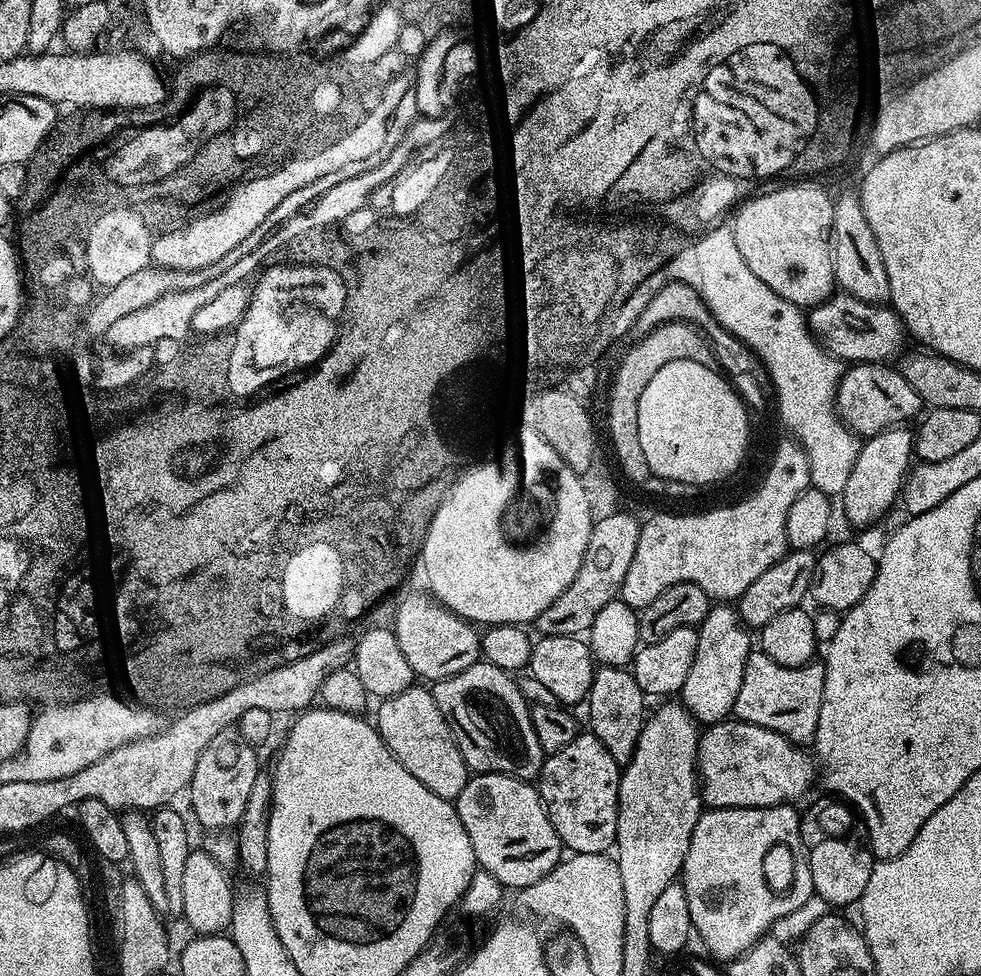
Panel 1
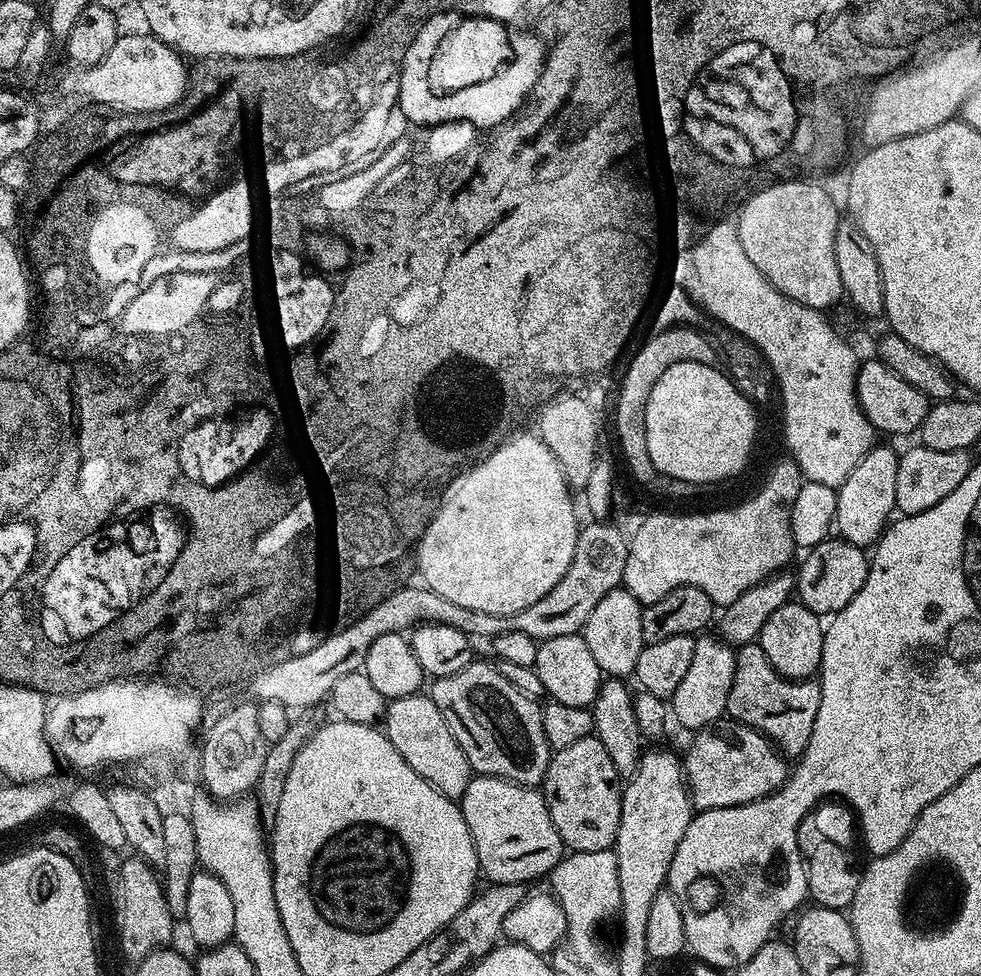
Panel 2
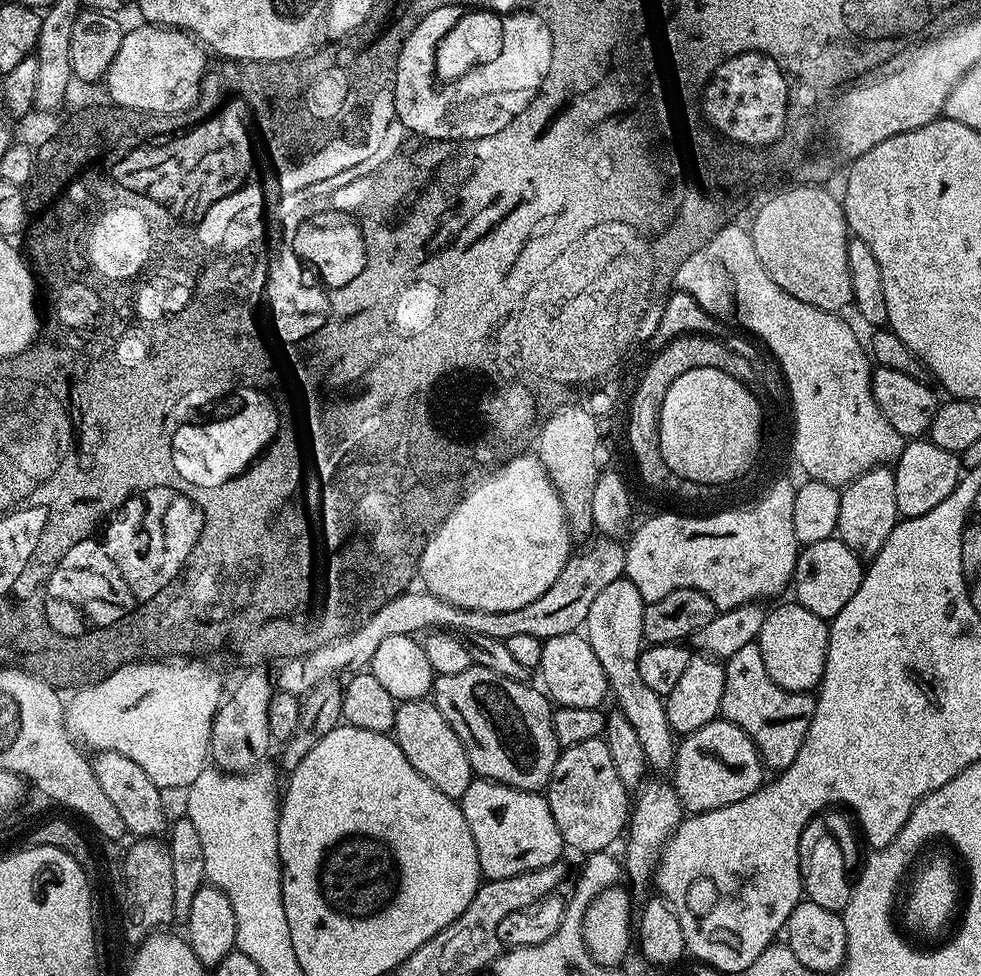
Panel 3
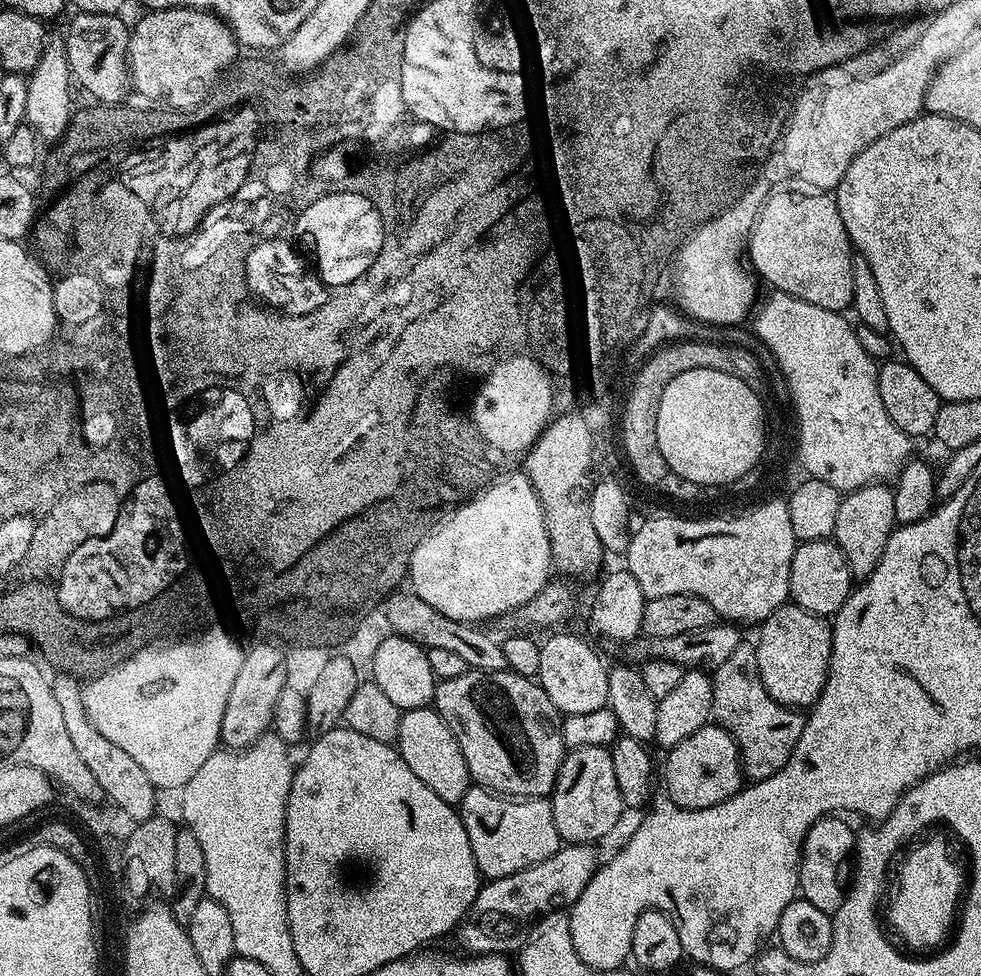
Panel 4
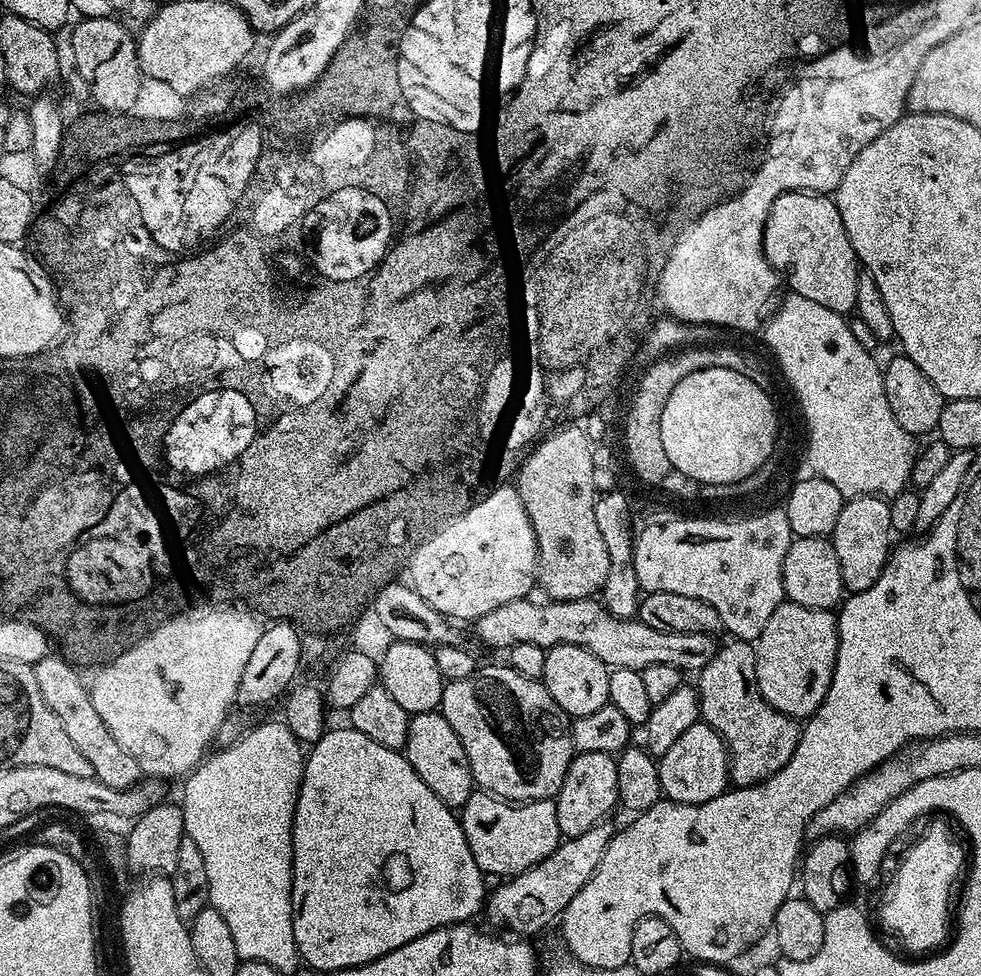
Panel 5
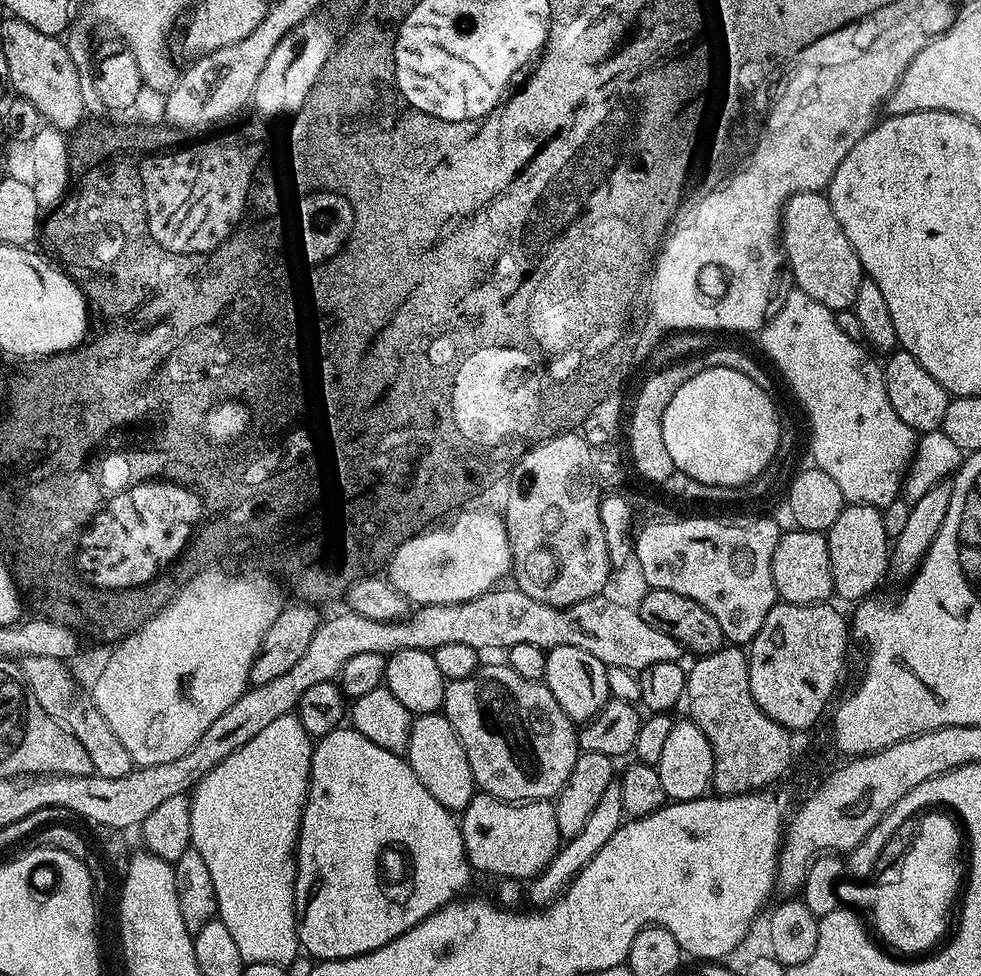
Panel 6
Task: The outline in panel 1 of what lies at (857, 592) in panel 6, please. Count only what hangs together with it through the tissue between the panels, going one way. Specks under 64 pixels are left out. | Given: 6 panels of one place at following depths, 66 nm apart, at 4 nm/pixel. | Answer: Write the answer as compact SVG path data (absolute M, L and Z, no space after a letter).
M911 427L887 428L877 436L867 437L860 445L858 462L854 462L854 470L850 470L850 479L842 493L845 518L856 528L868 528L878 523L891 510L892 503L895 500L897 503L913 460L914 432Z

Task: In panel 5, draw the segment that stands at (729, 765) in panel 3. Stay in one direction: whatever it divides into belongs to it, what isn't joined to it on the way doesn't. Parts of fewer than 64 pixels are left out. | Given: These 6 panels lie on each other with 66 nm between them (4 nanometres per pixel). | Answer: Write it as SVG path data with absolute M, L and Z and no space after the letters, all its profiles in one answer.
M703 722L690 726L658 757L658 778L660 791L667 799L679 804L701 804L718 798L729 787L728 747L712 727Z

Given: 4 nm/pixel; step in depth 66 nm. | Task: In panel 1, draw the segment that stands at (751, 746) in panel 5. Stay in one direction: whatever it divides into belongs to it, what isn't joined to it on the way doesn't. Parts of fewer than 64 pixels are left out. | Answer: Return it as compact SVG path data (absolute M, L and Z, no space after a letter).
M759 650L748 655L746 674L742 678L742 690L738 690L738 702L734 709L735 719L745 720L754 726L774 730L786 737L791 744L808 746L816 739L818 710L822 710L824 697L824 665L809 662L800 668L778 666Z

